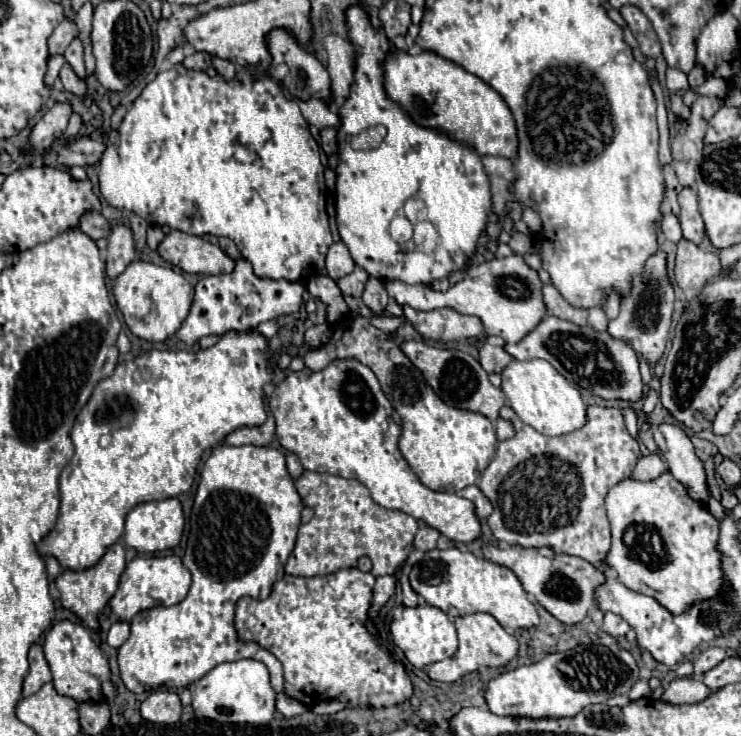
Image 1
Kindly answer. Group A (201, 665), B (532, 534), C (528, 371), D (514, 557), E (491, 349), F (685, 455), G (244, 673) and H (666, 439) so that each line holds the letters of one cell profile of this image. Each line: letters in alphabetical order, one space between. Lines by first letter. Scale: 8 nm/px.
A
B
C
D
E
F H
G

